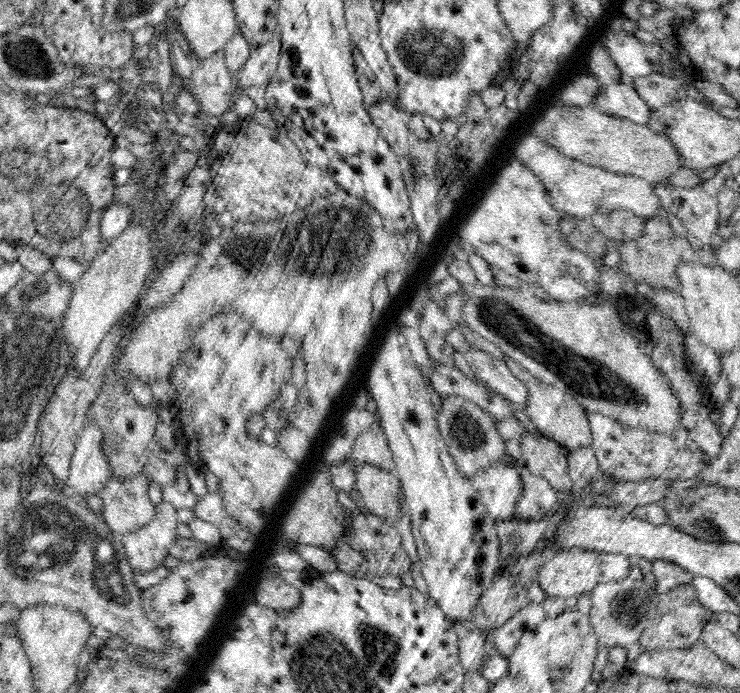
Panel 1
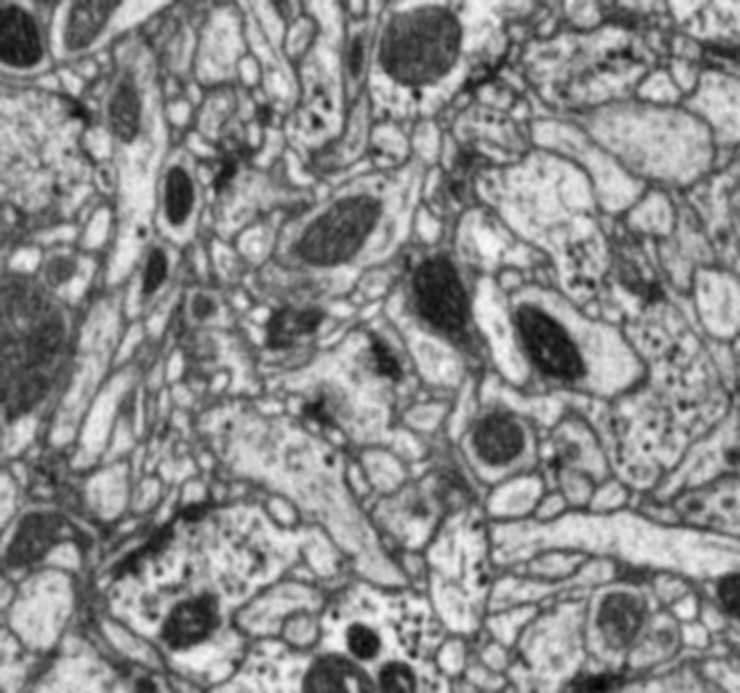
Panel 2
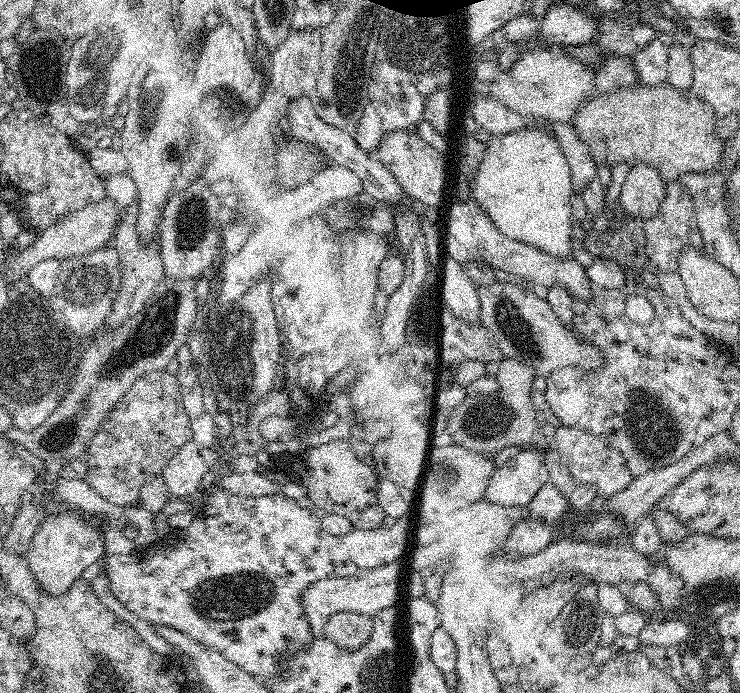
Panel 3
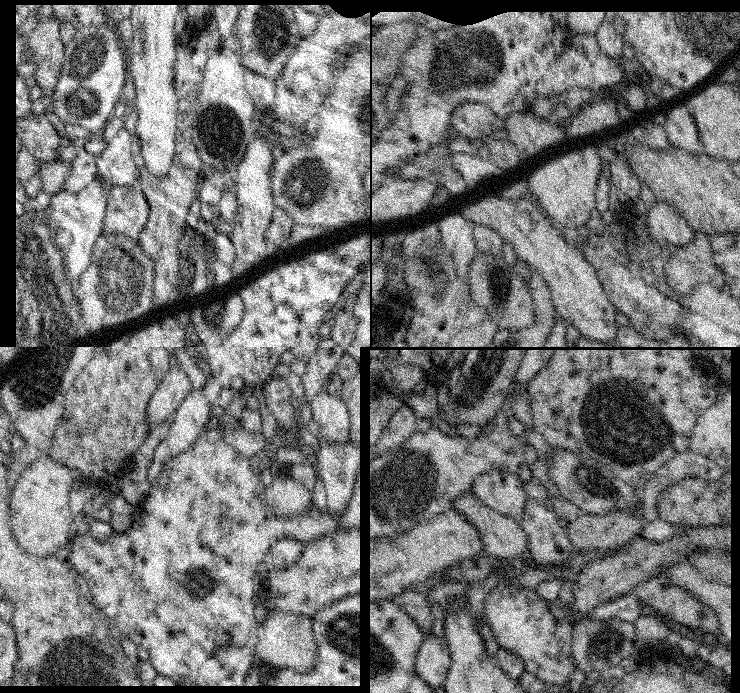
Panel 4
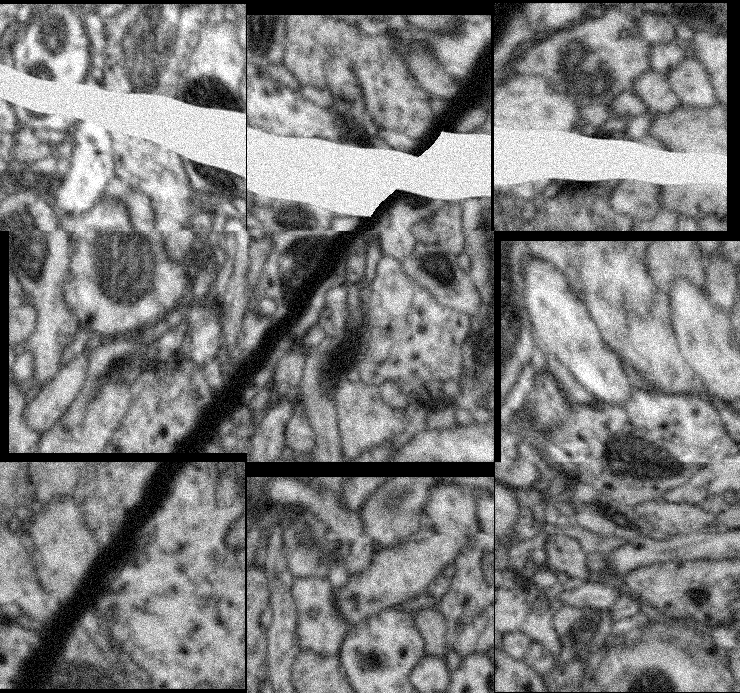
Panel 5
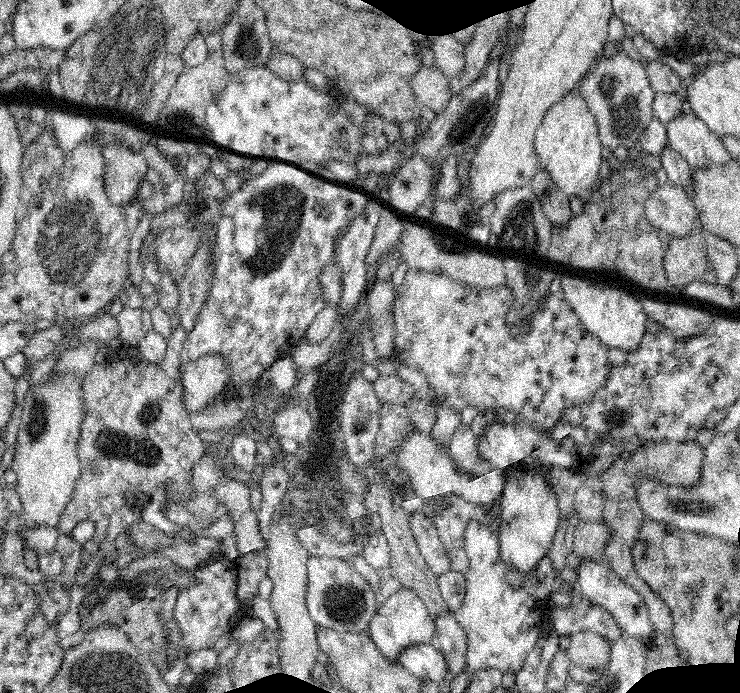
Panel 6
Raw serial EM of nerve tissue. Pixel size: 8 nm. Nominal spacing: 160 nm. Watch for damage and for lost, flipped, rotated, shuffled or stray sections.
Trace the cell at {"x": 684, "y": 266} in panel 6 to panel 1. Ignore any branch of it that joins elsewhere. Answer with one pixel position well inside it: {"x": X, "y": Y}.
{"x": 652, "y": 260}

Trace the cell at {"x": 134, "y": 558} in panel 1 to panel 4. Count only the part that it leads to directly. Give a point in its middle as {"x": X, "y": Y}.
{"x": 176, "y": 385}

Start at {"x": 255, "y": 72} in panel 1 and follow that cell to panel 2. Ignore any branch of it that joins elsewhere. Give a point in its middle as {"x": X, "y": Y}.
{"x": 299, "y": 36}

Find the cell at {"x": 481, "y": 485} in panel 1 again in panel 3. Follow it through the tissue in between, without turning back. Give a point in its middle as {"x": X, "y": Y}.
{"x": 516, "y": 483}

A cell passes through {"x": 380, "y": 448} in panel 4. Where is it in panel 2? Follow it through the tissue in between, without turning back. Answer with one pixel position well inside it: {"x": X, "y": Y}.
{"x": 453, "y": 429}

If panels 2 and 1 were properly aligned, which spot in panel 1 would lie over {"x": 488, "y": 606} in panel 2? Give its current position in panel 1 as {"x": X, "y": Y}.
{"x": 495, "y": 616}

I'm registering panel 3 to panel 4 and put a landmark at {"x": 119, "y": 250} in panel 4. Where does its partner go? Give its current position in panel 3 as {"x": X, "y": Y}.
{"x": 100, "y": 243}

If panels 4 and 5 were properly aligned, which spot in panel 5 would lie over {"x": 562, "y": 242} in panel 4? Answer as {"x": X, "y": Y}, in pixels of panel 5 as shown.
{"x": 518, "y": 246}

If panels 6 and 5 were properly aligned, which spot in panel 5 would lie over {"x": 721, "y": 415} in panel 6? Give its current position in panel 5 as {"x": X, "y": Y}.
{"x": 693, "y": 480}

